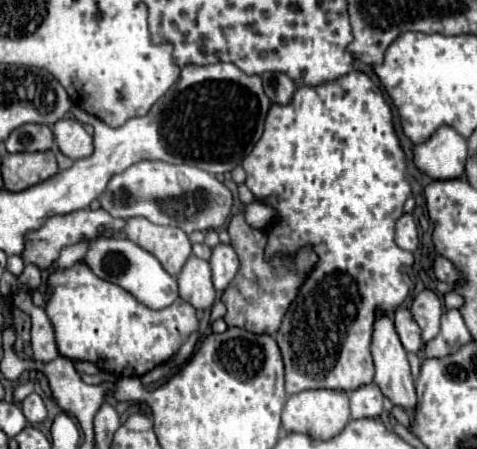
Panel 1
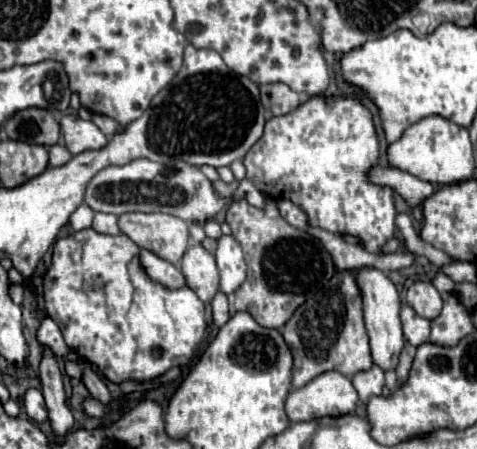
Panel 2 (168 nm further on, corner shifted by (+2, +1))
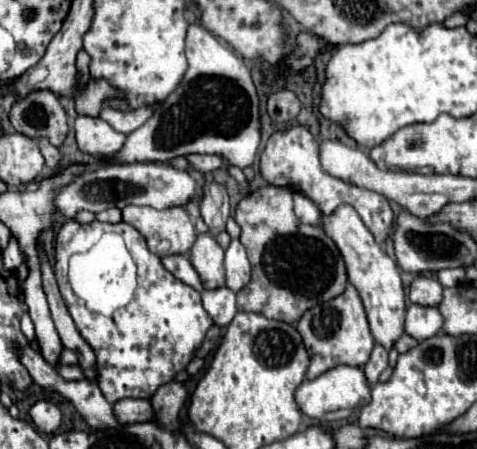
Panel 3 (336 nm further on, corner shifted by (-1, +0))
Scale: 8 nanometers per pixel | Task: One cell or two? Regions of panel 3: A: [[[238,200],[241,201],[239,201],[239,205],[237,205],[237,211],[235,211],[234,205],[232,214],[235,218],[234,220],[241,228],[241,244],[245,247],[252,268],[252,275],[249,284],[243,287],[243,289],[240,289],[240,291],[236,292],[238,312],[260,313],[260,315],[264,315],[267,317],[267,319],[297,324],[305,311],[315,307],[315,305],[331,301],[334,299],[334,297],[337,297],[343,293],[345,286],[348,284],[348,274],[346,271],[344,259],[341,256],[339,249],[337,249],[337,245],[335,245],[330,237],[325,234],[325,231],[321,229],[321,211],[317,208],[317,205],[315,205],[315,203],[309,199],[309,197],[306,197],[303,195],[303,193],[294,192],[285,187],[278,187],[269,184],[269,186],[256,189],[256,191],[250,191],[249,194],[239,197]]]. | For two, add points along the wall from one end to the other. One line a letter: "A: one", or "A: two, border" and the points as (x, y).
A: two, border (294, 192), (294, 214), (303, 222), (319, 226)

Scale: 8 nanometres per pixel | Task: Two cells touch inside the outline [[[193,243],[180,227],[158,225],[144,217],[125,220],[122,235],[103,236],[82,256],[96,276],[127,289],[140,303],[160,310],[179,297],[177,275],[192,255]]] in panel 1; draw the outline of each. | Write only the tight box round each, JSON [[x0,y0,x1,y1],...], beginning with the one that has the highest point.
[[122,217,193,277],[82,236,179,310]]

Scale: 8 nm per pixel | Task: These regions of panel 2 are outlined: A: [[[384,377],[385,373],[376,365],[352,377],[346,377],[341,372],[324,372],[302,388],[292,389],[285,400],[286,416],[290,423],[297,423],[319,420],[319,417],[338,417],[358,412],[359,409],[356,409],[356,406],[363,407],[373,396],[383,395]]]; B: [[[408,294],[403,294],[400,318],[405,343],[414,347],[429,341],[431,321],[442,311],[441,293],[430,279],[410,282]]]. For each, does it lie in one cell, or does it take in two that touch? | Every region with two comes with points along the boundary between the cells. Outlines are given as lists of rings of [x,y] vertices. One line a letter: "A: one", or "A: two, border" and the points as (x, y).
A: two, border (351, 377), (350, 380), (360, 405)
B: two, border (405, 303), (419, 315), (430, 321)

